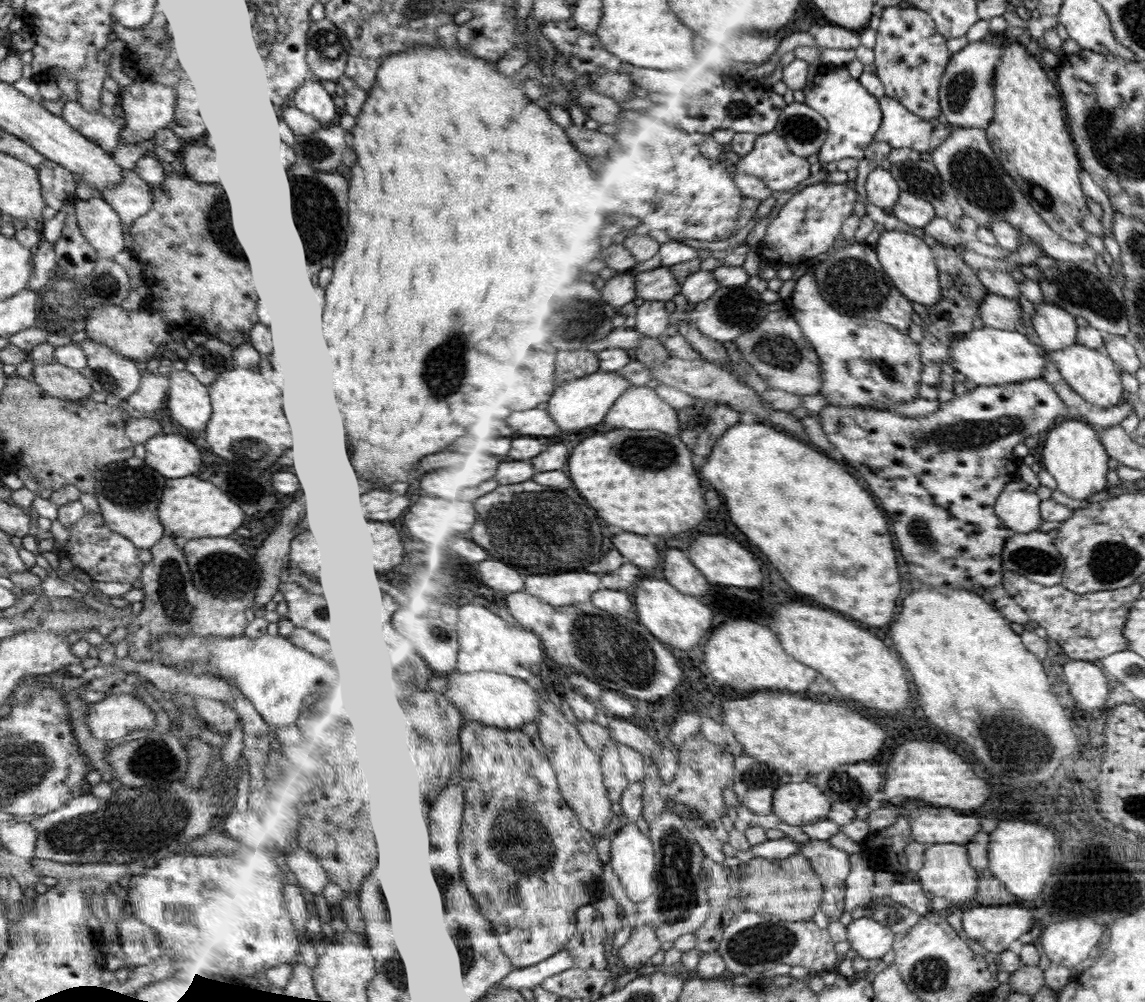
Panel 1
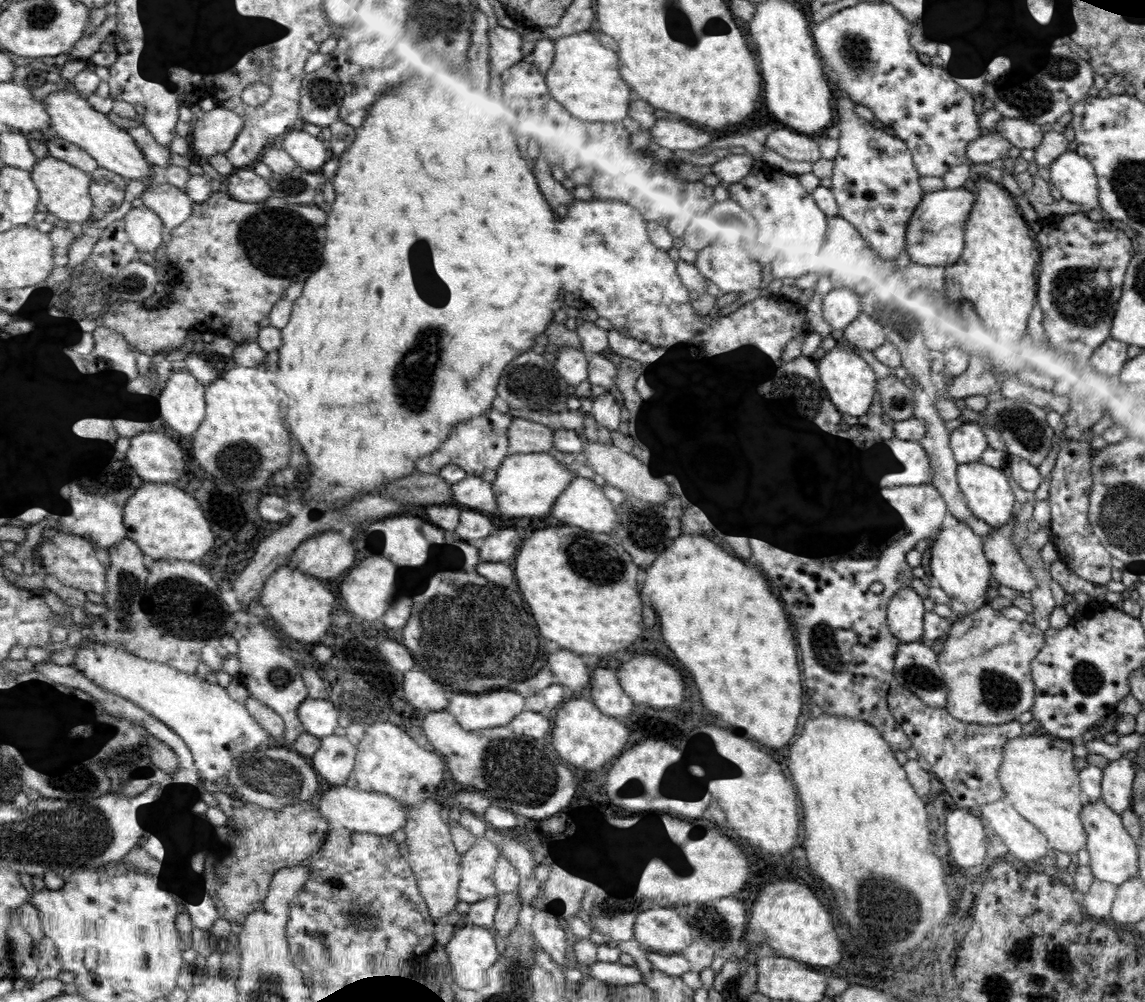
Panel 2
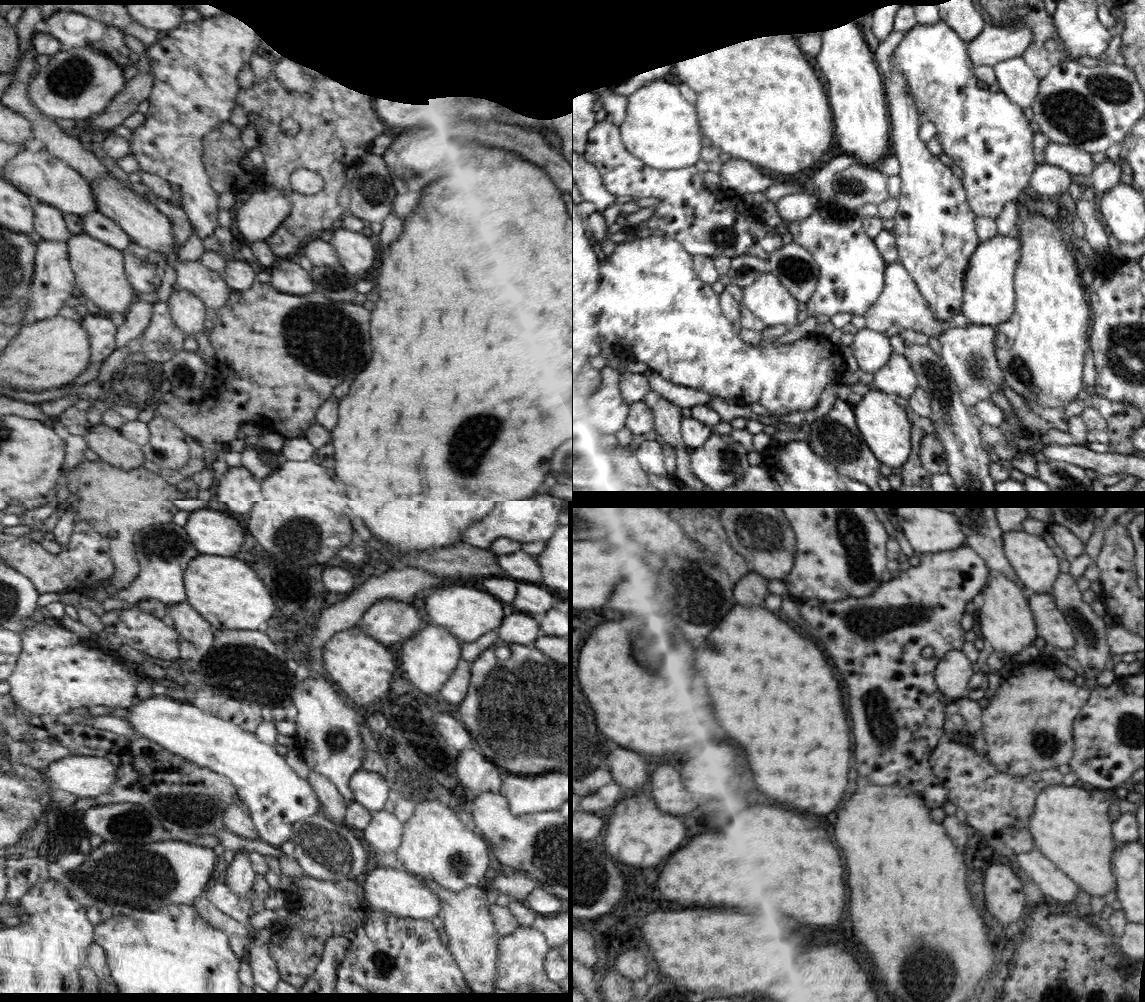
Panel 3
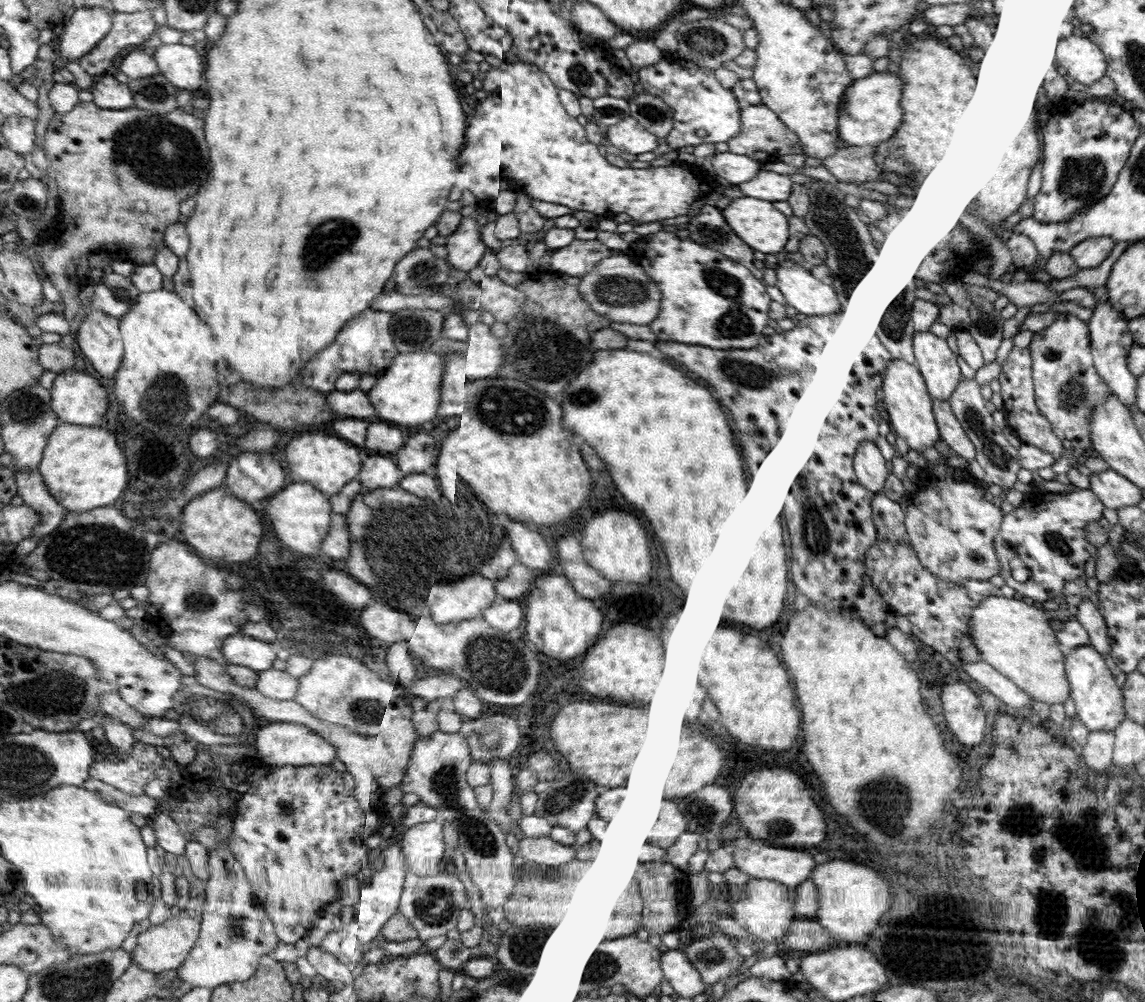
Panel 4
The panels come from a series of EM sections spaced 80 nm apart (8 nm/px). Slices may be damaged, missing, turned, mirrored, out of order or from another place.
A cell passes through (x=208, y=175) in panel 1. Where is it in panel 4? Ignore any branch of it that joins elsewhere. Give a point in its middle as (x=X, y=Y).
(x=109, y=93)

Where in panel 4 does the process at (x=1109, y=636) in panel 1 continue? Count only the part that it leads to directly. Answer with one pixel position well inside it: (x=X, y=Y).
(x=937, y=610)

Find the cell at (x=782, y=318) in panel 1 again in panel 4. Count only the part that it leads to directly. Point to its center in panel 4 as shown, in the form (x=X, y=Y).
(x=617, y=287)

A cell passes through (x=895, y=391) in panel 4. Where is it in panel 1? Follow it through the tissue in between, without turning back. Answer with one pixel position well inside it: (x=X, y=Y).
(x=1071, y=453)

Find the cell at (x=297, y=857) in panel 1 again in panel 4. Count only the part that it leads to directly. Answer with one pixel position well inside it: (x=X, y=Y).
(x=171, y=838)

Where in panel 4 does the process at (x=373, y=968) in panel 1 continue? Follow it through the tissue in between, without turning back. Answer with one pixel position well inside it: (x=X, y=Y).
(x=163, y=948)

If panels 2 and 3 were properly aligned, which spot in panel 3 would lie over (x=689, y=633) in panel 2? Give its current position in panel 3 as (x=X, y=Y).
(x=743, y=709)

